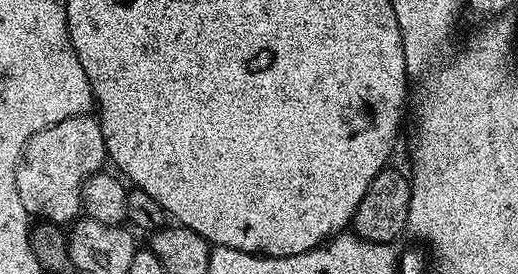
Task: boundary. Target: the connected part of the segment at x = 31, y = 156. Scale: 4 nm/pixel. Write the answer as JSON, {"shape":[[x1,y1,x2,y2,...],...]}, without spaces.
{"shape":[[92,113,71,116,54,126,43,128,25,145,21,163,17,165,17,191,23,208,34,219,42,222,72,224,77,221,83,210,83,188,92,174,98,173,107,162,105,137,100,121]]}

